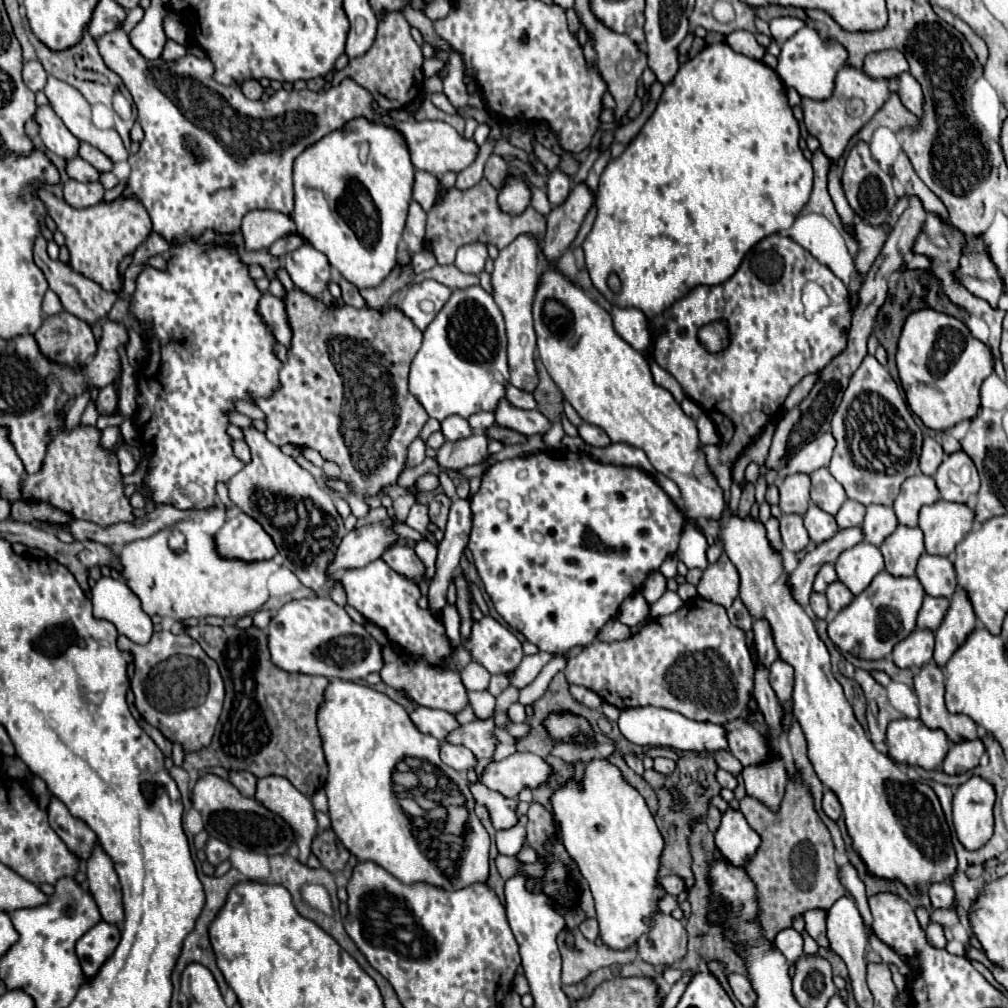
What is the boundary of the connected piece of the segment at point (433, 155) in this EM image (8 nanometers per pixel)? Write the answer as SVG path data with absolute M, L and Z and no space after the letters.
M118 28L118 30L112 30L110 34L104 34L102 38L96 38L96 44L98 44L98 52L102 54L102 60L106 62L106 66L110 66L110 70L114 70L122 82L126 84L126 88L130 90L132 98L134 98L134 104L138 108L138 122L144 130L144 140L140 142L140 150L136 154L130 154L128 162L130 162L130 178L128 178L128 186L124 190L124 194L128 196L134 196L138 198L144 208L148 210L150 214L150 220L152 220L152 226L154 226L154 232L160 234L170 246L182 246L182 242L188 242L188 240L196 240L202 232L206 230L214 230L216 234L222 234L222 236L230 236L230 234L236 234L242 226L242 218L252 212L252 210L274 210L274 212L282 212L282 214L290 214L294 210L294 188L292 188L292 166L294 166L294 158L298 158L298 154L302 154L302 150L306 150L306 146L314 146L314 142L318 142L318 138L324 138L326 134L334 132L334 130L340 130L346 122L350 122L350 118L370 118L370 122L378 122L382 126L390 126L394 130L398 130L406 142L406 148L408 148L408 154L410 154L410 160L412 160L412 166L416 170L422 170L422 172L428 172L428 174L436 174L436 176L442 176L446 174L448 170L454 170L454 172L460 172L464 170L466 166L470 166L474 162L474 158L478 156L478 146L472 142L472 140L466 140L462 138L452 126L444 124L444 122L416 122L416 120L410 120L410 122L400 122L400 120L394 120L390 118L388 114L376 114L374 108L372 108L372 94L358 86L354 80L342 80L338 86L332 86L328 88L324 94L320 92L312 92L308 88L304 90L278 90L270 96L270 102L262 102L262 100L248 100L240 90L238 86L222 86L218 84L214 78L212 78L212 72L214 72L214 66L210 60L206 58L198 58L198 56L192 56L192 54L186 54L184 58L180 58L178 62L164 62L162 58L150 62L146 58L142 58L130 44L128 40L128 34Z

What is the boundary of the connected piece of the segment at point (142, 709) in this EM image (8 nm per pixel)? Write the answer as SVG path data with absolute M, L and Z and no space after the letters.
M168 630L154 632L148 644L134 644L126 636L118 636L118 648L134 654L132 692L142 718L160 728L170 742L180 744L184 754L206 748L214 736L224 702L224 682L216 662L196 640L186 634L176 636Z

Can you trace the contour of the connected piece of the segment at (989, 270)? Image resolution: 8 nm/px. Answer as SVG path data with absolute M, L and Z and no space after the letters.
M970 236L964 248L964 256L960 258L960 282L978 298L986 300L990 306L998 308L998 298L1004 294L1002 280L998 276L996 266L984 254L980 238Z

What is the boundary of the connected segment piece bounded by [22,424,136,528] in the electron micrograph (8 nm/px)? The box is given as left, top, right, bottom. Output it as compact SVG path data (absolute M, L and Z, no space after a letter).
M62 424L58 432L50 436L42 470L26 476L22 494L34 500L46 500L52 506L70 512L74 518L88 520L104 528L118 522L134 522L136 516L124 494L118 456L114 450L100 446L100 436L102 432L96 426L78 424L66 432L66 426Z

